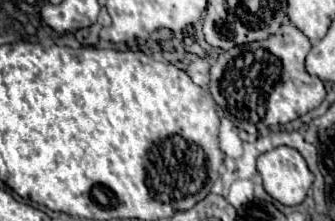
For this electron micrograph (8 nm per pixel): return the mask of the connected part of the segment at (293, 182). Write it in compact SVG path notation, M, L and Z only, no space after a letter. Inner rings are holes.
M276 147L260 155L258 173L264 191L282 205L300 205L314 181L304 157L292 147Z

